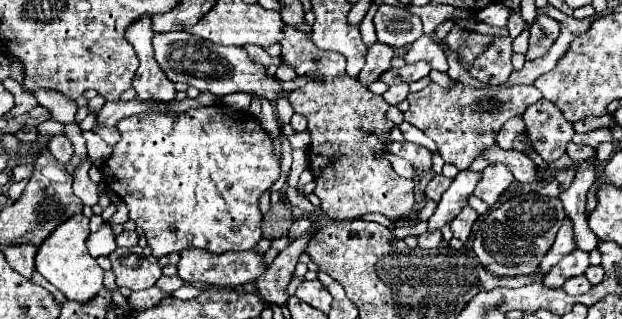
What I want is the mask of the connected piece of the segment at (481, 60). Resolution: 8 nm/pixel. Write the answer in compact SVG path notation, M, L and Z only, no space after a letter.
M496 35L492 43L476 57L472 63L470 75L484 85L504 85L514 71L512 67L512 37L510 35Z

